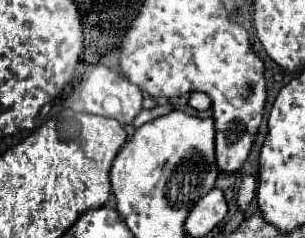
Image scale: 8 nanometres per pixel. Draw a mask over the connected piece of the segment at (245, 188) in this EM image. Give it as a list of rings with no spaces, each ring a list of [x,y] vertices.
[[[244,176],[242,184],[240,184],[240,190],[238,190],[238,200],[236,200],[240,212],[248,210],[250,202],[254,200],[254,194],[256,194],[256,178],[254,176]]]

